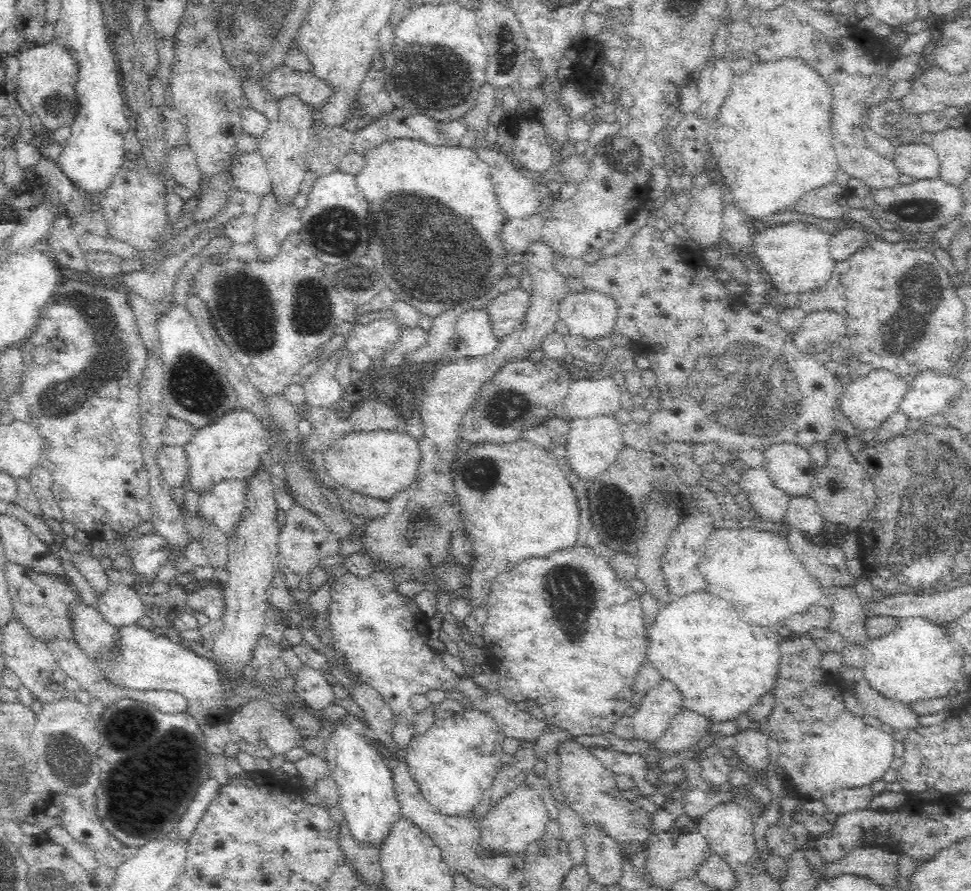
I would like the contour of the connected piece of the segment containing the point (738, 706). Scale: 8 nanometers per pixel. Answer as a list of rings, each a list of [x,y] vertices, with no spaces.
[[[692,592],[692,594],[686,594],[686,596],[678,598],[678,600],[673,597],[669,603],[660,607],[656,618],[654,618],[650,626],[647,627],[647,639],[649,642],[647,648],[647,662],[658,670],[658,674],[662,676],[662,680],[668,680],[668,682],[676,684],[676,688],[678,688],[680,694],[682,694],[682,706],[690,711],[700,712],[700,714],[706,715],[708,718],[716,720],[717,722],[736,720],[740,714],[748,711],[750,706],[754,706],[761,696],[766,694],[766,692],[770,692],[777,684],[779,660],[781,656],[779,646],[776,646],[776,642],[774,642],[774,637],[772,636],[772,638],[770,638],[770,634],[766,634],[760,626],[748,624],[746,620],[742,620],[732,602],[728,602],[728,600],[724,600],[724,598],[718,598],[718,596],[710,594],[710,592]]]

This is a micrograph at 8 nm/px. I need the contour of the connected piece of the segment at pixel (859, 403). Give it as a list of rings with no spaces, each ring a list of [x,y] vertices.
[[[876,369],[872,374],[858,378],[852,384],[848,384],[848,390],[842,398],[842,412],[855,428],[876,430],[892,414],[901,410],[900,404],[908,392],[910,392],[910,384],[903,381],[896,373]]]

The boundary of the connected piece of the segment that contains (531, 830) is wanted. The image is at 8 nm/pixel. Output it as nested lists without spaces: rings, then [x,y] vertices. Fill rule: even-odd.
[[[525,780],[510,789],[481,819],[482,845],[500,853],[523,856],[529,844],[544,837],[552,829],[553,822],[544,798]]]

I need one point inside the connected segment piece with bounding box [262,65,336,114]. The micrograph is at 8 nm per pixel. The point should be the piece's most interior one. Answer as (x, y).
(314, 91)

